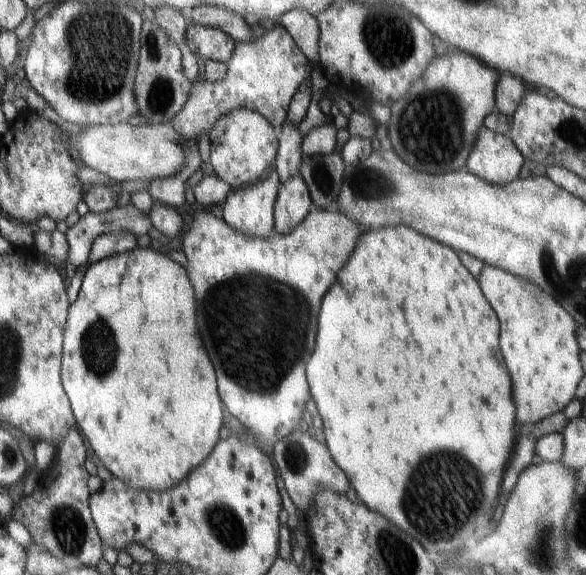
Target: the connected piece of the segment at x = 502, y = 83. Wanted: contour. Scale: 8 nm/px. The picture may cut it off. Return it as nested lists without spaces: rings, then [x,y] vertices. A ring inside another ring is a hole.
[[[502,72],[495,91],[496,111],[511,118],[525,95],[526,86],[522,78],[513,76],[510,72]]]

